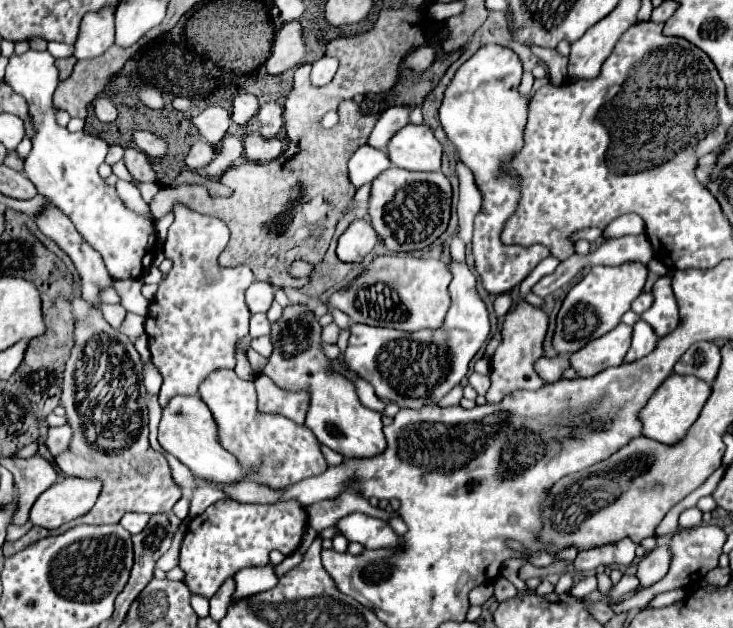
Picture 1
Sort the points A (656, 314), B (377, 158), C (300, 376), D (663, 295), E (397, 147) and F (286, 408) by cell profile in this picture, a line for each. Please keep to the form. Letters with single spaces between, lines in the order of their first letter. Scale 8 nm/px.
A D
B
C
E
F

